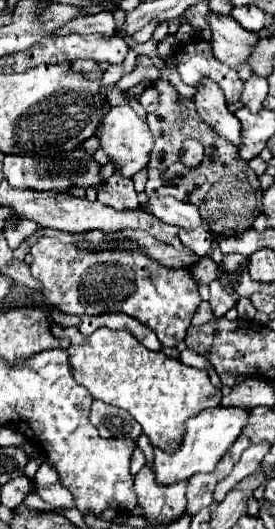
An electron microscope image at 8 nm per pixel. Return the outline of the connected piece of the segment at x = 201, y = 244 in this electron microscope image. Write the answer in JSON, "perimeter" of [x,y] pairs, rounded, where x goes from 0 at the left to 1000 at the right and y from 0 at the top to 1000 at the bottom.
{"perimeter":[[[713,429],[713,433],[655,433],[655,456],[662,463],[713,474],[713,482],[742,486],[771,471],[778,448],[742,429]]]}

